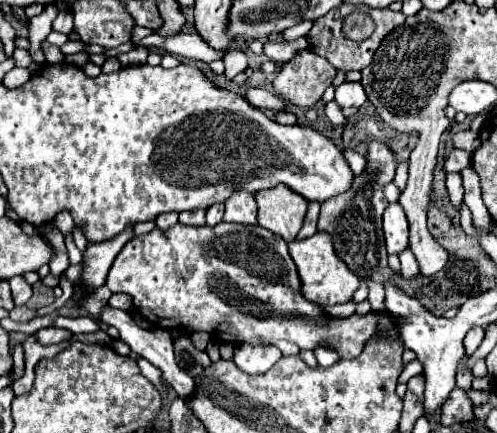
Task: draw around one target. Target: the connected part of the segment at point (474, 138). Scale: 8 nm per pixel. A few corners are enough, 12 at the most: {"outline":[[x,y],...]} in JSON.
{"outline":[[461,131],[452,136],[454,148],[475,152],[481,145],[478,133]]}

